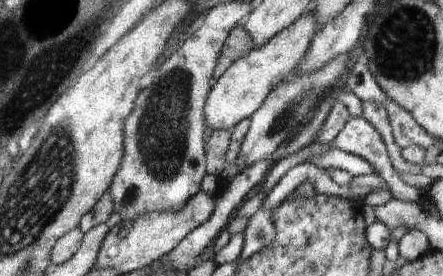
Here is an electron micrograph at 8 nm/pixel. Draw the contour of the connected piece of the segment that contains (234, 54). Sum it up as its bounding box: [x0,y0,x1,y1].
[212,26,253,82]

